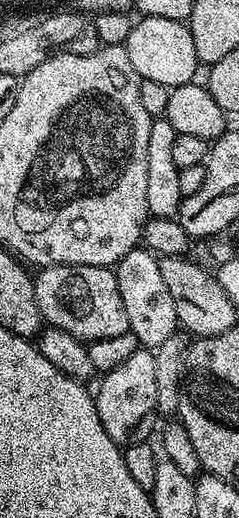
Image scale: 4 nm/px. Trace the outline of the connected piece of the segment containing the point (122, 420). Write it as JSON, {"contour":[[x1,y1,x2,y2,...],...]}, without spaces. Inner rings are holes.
{"contour":[[140,348,132,352,132,356,128,356,128,360,120,364,120,368,112,368,112,372,101,375,100,381,102,383,96,389,94,403,100,424,104,424,104,432,108,432,114,443,123,448,147,441,158,414,154,350]]}

